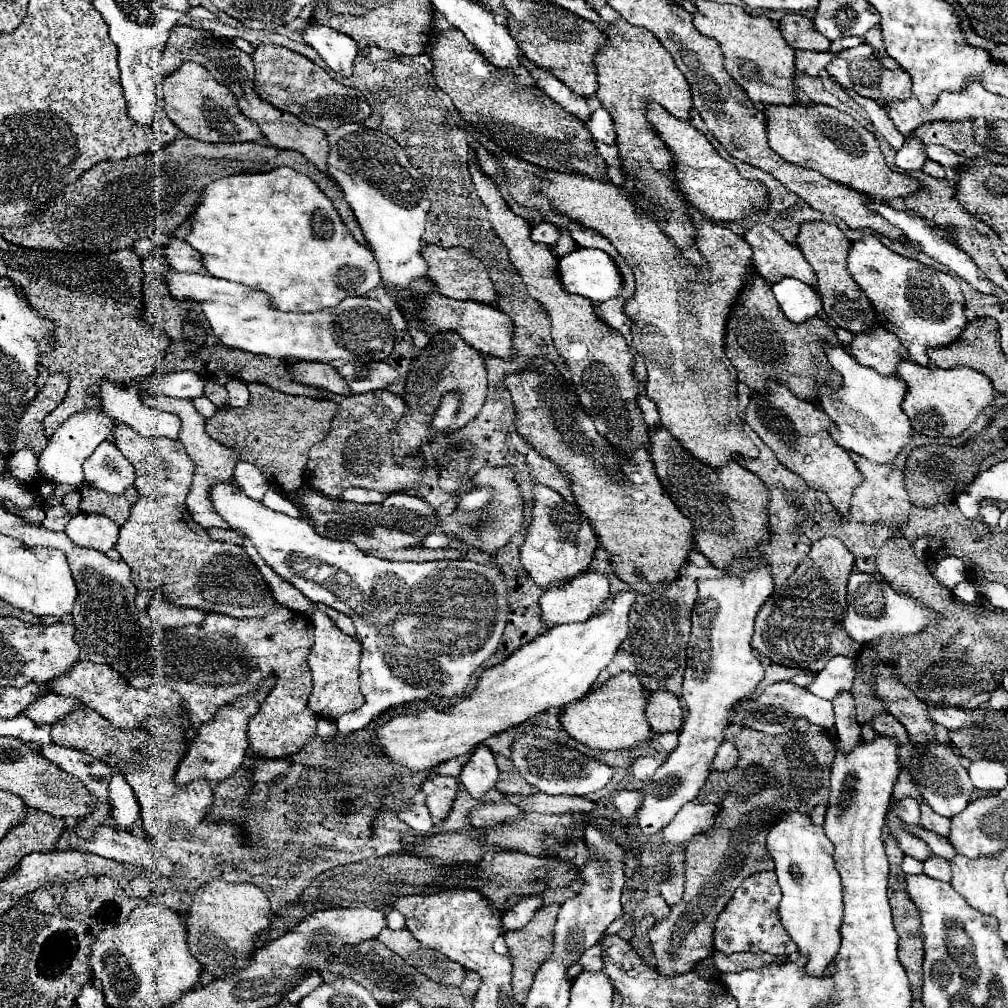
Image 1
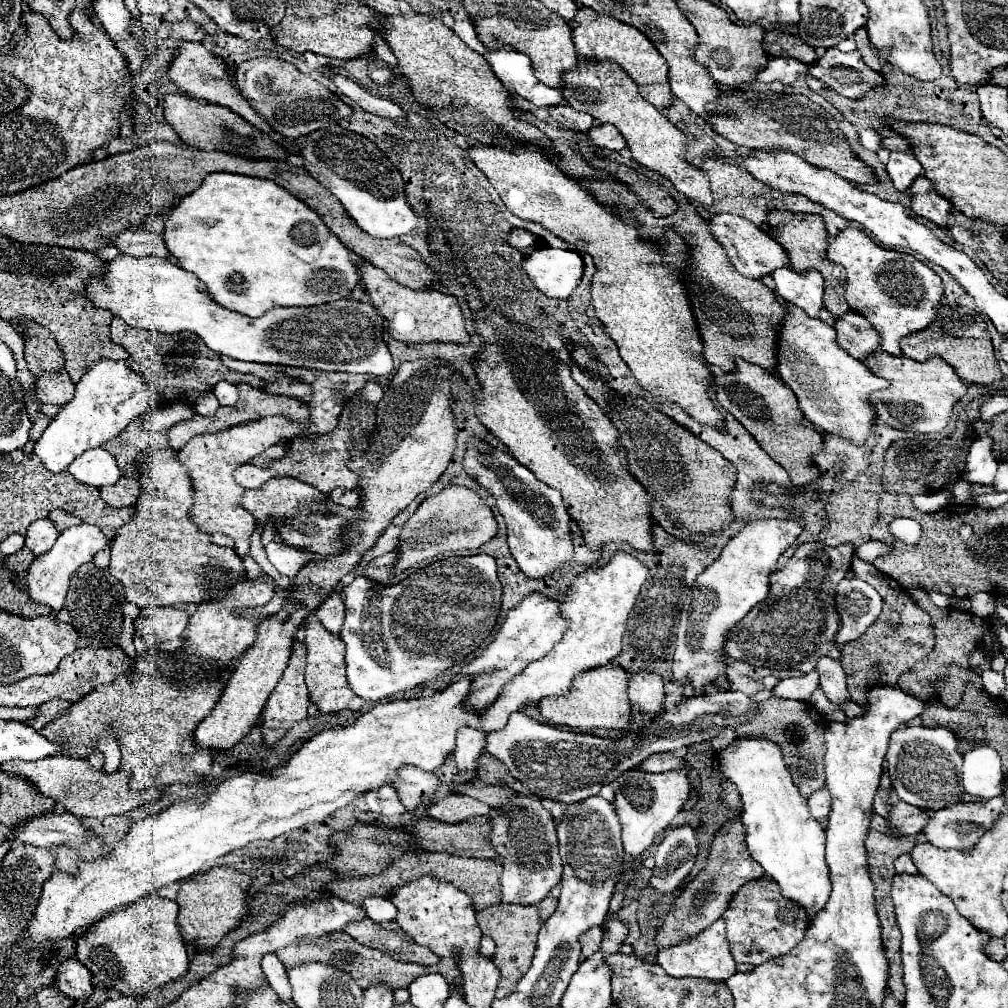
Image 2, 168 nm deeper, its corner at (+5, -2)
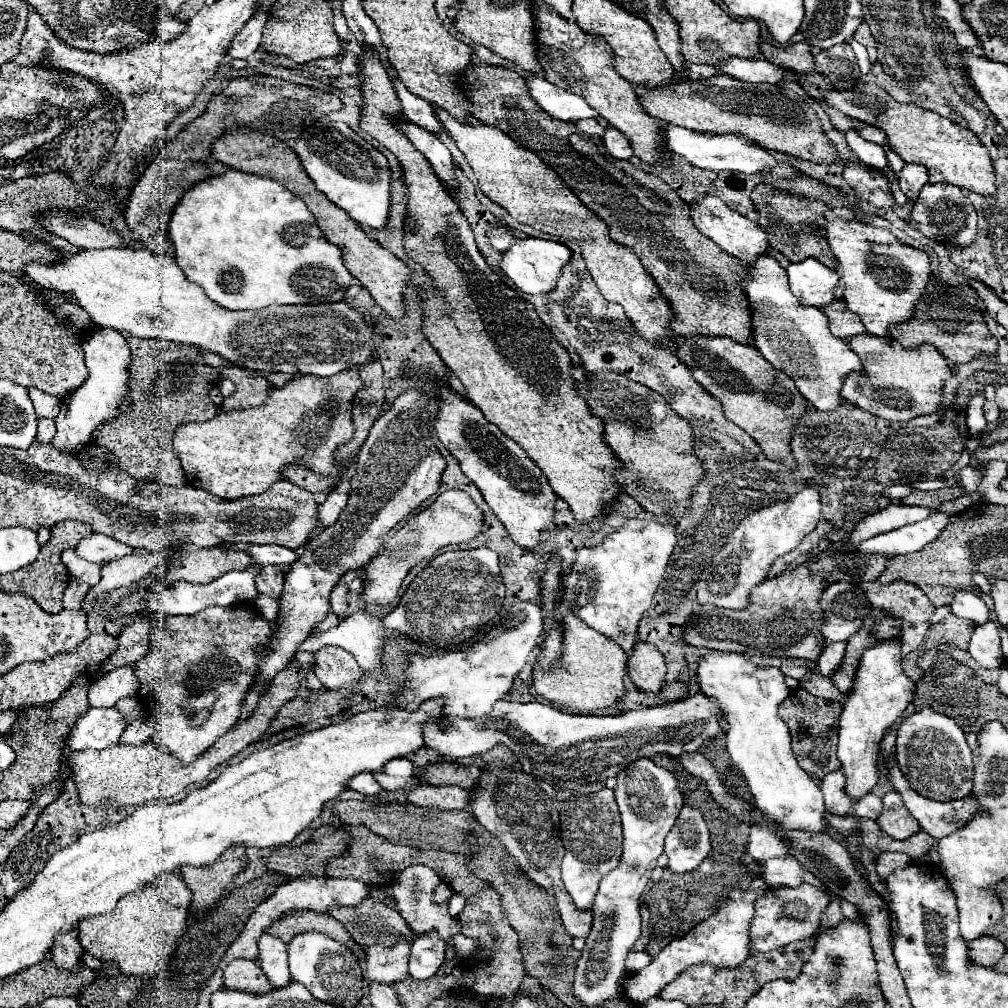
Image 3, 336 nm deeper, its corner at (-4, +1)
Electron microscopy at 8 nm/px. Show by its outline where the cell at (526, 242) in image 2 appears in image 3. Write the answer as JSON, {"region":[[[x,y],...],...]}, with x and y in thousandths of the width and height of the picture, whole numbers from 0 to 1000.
{"region":[[[495,224],[495,226],[489,226],[489,228],[483,230],[483,238],[485,238],[485,242],[487,242],[489,246],[497,248],[497,250],[501,250],[501,248],[507,244],[509,236],[511,236],[511,234],[509,234],[501,224]]]}

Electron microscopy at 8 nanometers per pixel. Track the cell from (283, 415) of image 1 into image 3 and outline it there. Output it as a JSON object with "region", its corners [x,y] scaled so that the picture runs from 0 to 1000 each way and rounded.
{"region":[[[213,365],[213,369],[219,375],[231,377],[233,389],[231,393],[221,397],[223,407],[239,407],[247,403],[257,403],[263,399],[263,393],[267,389],[267,379],[261,373],[249,373],[241,365]]]}

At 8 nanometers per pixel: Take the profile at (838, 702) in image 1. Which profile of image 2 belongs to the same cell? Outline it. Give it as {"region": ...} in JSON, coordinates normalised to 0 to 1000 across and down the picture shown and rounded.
{"region":[[[813,652],[810,664],[813,668],[813,682],[819,688],[821,695],[829,699],[837,699],[841,695],[841,680],[839,680],[835,658],[823,652]]]}

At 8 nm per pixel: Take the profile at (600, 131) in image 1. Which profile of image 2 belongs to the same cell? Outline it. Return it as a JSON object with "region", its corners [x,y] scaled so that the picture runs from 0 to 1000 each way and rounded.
{"region":[[[591,122],[585,130],[583,136],[589,140],[589,144],[593,146],[601,146],[607,150],[615,150],[617,146],[621,146],[619,136],[615,134],[615,130],[611,126],[607,126],[605,122]]]}

